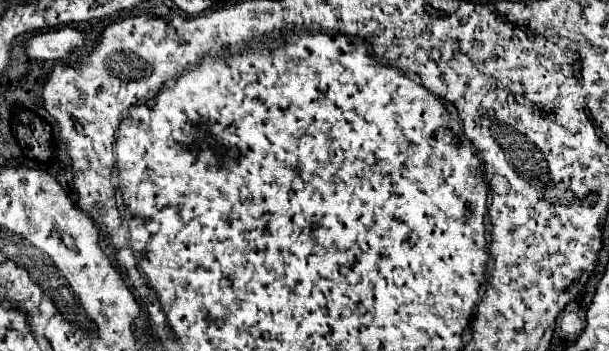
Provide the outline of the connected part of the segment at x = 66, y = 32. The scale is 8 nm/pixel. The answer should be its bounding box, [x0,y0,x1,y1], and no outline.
[26,28,86,62]

